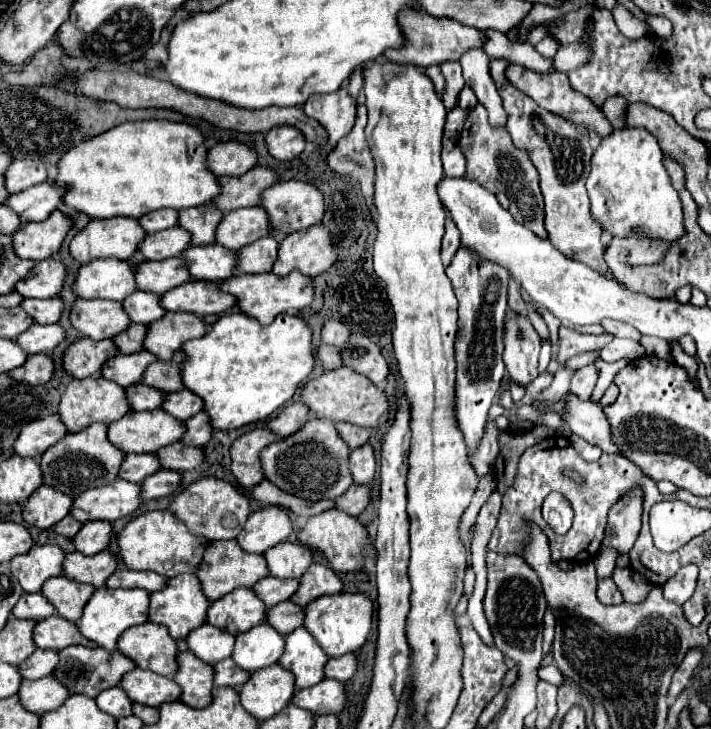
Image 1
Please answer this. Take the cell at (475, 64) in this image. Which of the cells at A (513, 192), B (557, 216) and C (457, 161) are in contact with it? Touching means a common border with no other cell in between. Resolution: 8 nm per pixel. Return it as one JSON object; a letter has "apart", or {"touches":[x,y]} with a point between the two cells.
{"A":{"touches":[487,118]},"B":{"touches":[498,94]},"C":"apart"}

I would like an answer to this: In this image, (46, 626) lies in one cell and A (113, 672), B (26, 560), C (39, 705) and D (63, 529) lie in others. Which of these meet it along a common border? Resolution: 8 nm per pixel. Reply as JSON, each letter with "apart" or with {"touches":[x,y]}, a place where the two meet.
{"A":{"touches":[73,645]},"B":"apart","C":"apart","D":"apart"}

